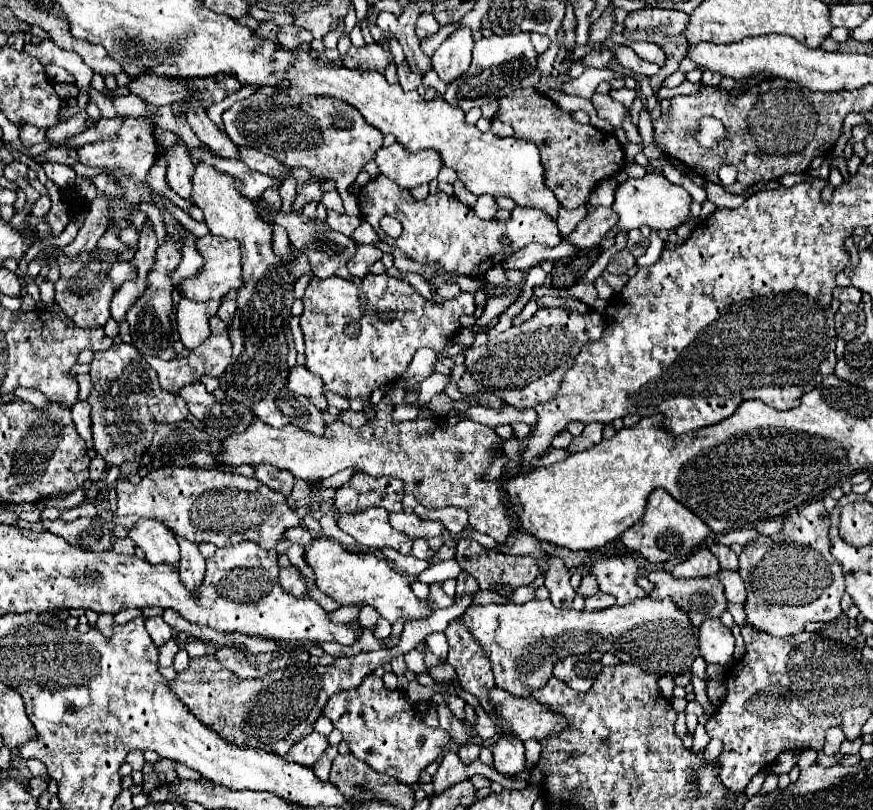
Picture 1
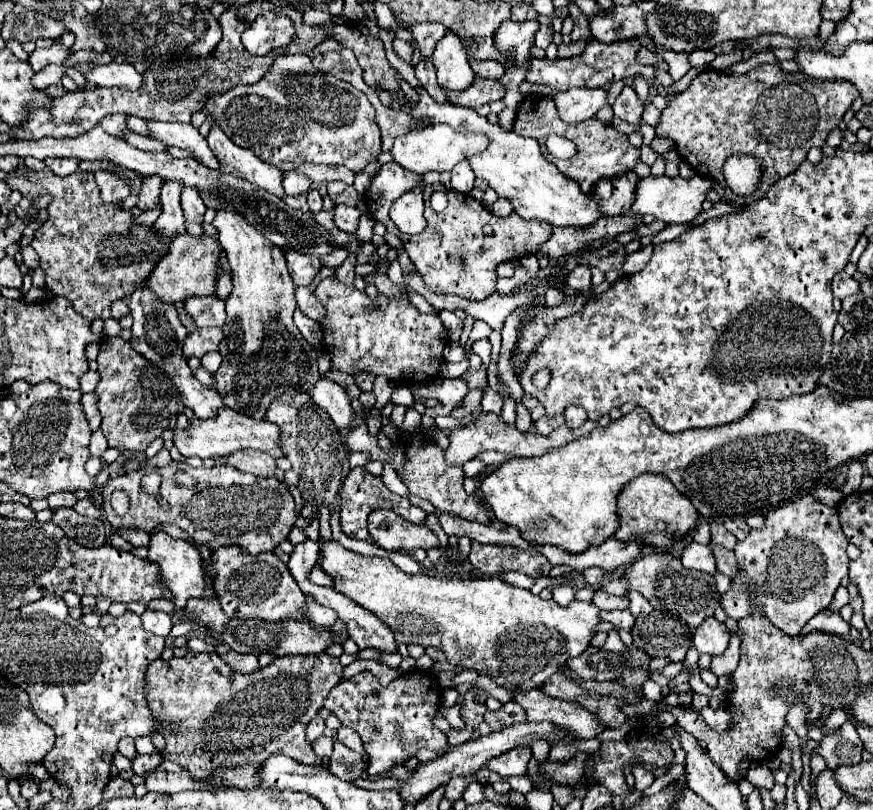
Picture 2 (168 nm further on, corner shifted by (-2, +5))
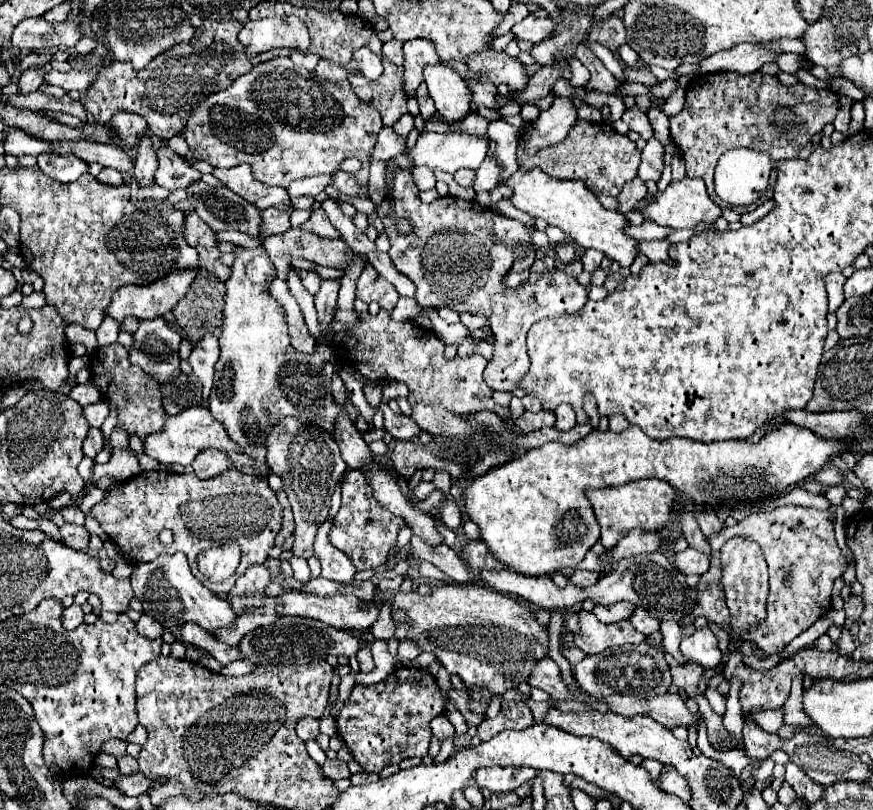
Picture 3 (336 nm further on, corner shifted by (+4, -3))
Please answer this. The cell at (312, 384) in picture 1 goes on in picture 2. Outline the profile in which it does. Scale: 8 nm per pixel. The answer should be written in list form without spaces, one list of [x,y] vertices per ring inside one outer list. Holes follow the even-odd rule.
[[[321,377],[313,383],[309,395],[313,397],[313,401],[323,407],[329,417],[333,419],[333,423],[337,425],[337,429],[345,429],[351,419],[353,419],[353,411],[351,411],[351,399],[347,397],[347,393],[343,391],[343,387],[335,381],[331,381],[329,377]]]

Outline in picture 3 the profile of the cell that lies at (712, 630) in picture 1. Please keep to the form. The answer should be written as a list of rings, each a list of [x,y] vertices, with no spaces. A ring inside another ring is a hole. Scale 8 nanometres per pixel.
[[[709,627],[697,629],[693,635],[681,641],[681,653],[689,657],[693,663],[703,665],[705,669],[717,667],[721,663],[721,651],[717,647],[717,637]]]

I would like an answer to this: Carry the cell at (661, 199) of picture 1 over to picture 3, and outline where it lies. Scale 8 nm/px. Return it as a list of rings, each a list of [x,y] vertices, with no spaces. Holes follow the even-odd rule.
[[[685,177],[681,181],[673,181],[665,191],[659,191],[657,201],[647,205],[641,213],[647,219],[651,219],[663,227],[671,227],[671,229],[693,229],[701,221],[713,223],[717,217],[721,217],[721,209],[707,195],[703,179],[691,179],[691,177]]]

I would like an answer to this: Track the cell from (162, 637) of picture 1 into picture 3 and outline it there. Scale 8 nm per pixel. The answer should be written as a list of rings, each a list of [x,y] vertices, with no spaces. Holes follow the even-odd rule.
[[[141,615],[141,619],[137,621],[137,631],[147,639],[157,639],[163,635],[163,627],[149,615]]]

